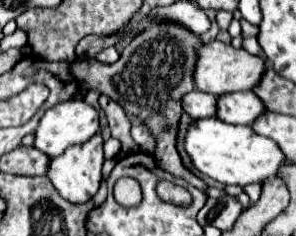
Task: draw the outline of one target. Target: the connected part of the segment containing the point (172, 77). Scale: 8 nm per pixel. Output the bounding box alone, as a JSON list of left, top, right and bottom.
[73,25,207,191]

